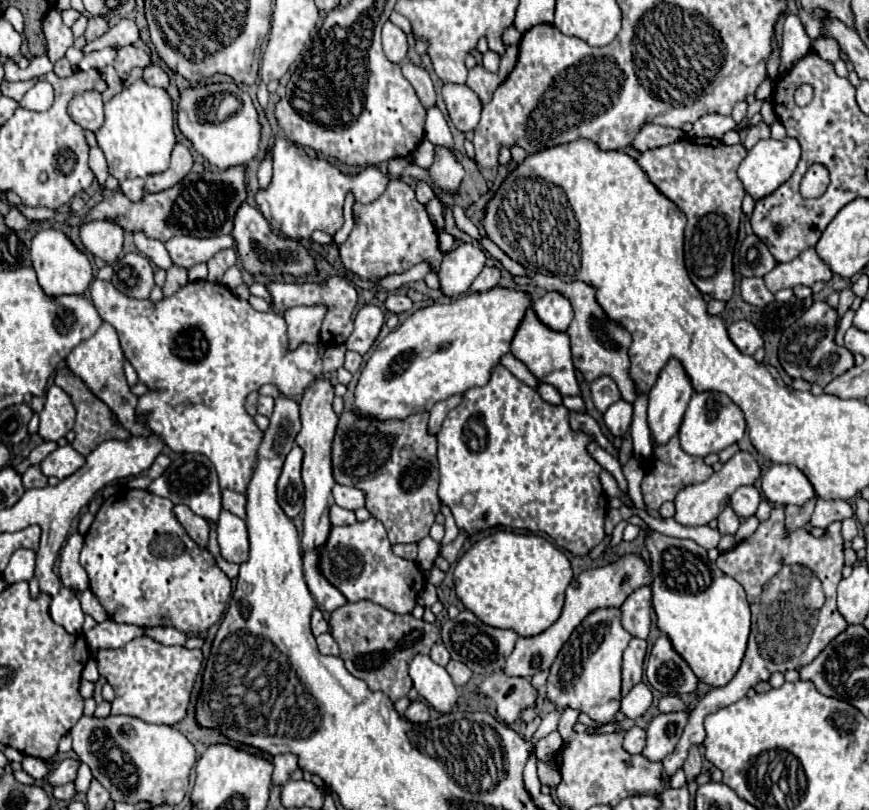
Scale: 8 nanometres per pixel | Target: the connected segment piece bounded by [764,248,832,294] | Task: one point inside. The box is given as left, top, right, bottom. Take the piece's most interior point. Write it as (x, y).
(807, 268)

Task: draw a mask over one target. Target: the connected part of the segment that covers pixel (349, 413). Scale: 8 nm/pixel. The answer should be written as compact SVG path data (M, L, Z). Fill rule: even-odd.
M346 410L340 416L334 446L332 446L334 478L338 484L362 488L366 492L366 508L380 520L388 532L390 544L420 542L428 536L436 514L440 512L438 490L438 460L436 460L436 438L428 434L428 412L414 414L406 420L370 420L358 416L354 410Z

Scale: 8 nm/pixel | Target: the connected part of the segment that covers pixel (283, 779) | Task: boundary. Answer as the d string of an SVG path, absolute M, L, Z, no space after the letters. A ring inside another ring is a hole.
M282 754L282 756L274 756L272 760L274 766L274 774L272 774L272 784L286 784L290 780L290 774L298 768L298 758L294 754Z

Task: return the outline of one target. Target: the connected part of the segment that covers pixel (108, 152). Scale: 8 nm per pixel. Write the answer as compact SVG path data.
M144 80L132 82L104 106L104 126L98 128L96 142L106 156L108 170L116 180L130 176L146 178L164 172L170 164L170 154L176 144L174 136L174 110L172 100L164 88L146 84Z

